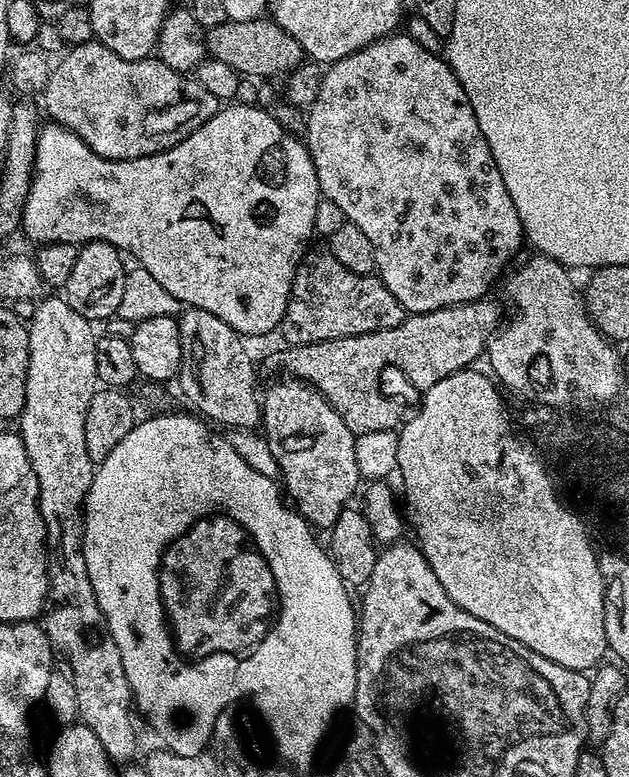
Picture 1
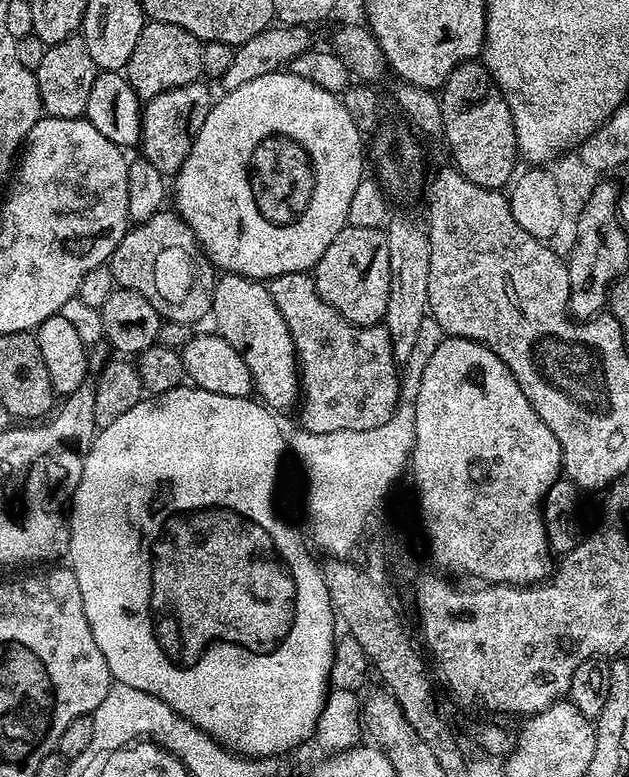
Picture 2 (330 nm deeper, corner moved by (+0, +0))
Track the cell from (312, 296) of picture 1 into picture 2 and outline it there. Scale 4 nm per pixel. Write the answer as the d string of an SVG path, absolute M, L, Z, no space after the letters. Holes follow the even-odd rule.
M308 272L275 276L272 280L267 281L267 285L270 298L274 298L274 306L278 306L278 310L282 310L282 318L286 318L286 326L290 326L290 334L294 338L296 363L300 370L300 386L302 389L302 403L299 405L299 408L301 407L300 418L298 417L299 427L314 434L331 434L334 431L371 430L376 426L382 426L384 422L388 422L395 412L397 400L400 396L400 376L398 375L396 355L392 353L392 343L390 342L388 329L380 324L371 324L368 328L363 328L357 324L350 323L346 318L342 318L342 314L338 314L338 310L334 310L334 306L330 306L316 293L315 279Z

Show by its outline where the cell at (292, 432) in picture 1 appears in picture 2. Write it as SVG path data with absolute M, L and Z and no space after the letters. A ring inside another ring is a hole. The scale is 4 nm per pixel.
M221 275L214 286L210 320L216 323L219 336L230 342L242 354L246 366L250 366L255 395L269 409L288 410L292 403L297 403L302 389L294 338L290 326L286 326L286 318L282 318L282 310L270 298L267 283L245 276Z

